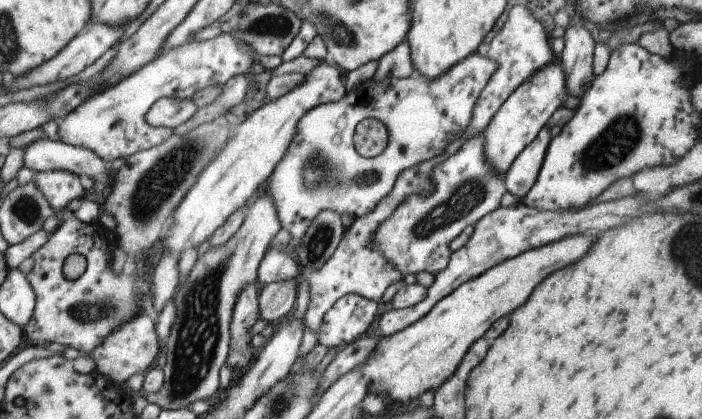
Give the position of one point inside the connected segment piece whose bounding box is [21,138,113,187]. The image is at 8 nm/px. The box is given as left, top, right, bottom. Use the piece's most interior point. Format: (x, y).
(42, 155)

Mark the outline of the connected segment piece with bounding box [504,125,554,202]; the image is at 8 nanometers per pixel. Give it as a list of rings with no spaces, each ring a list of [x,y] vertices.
[[[551,126],[543,127],[534,142],[518,156],[514,166],[506,174],[504,181],[508,192],[517,197],[519,202],[523,202],[537,182],[553,139]]]

